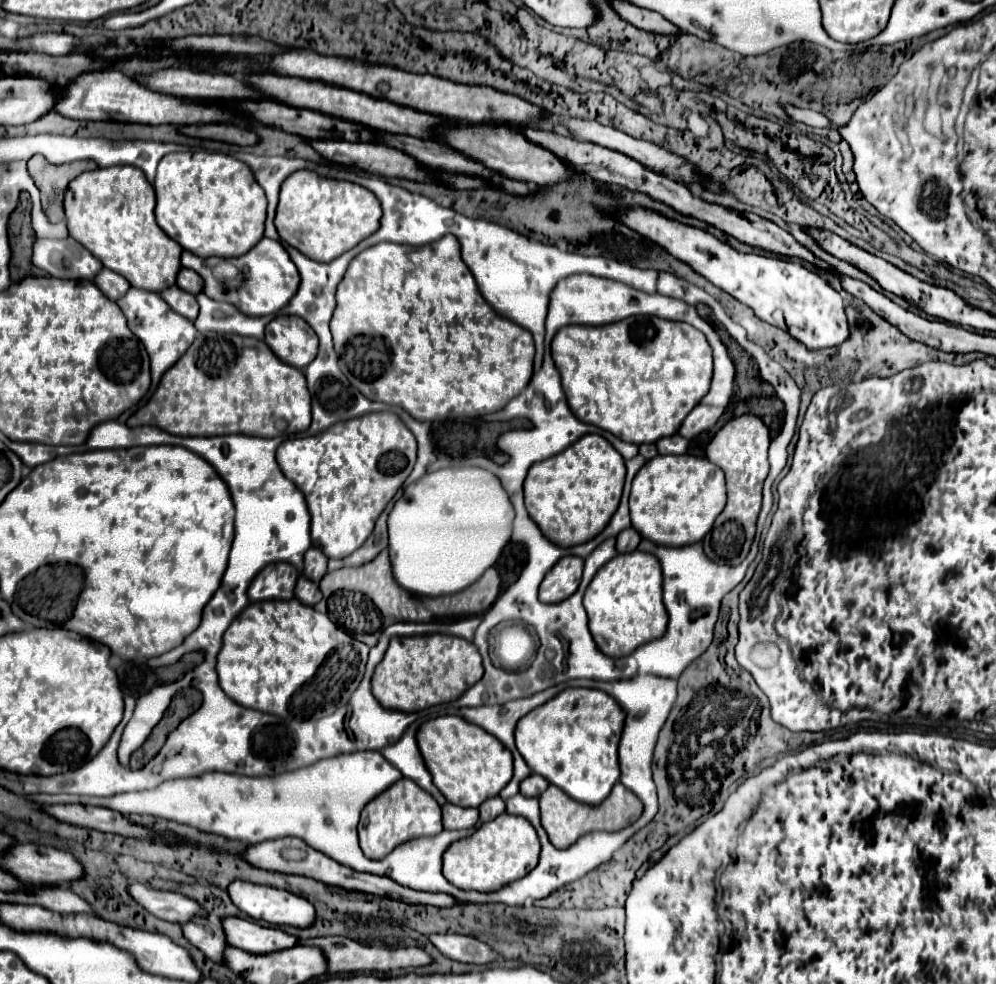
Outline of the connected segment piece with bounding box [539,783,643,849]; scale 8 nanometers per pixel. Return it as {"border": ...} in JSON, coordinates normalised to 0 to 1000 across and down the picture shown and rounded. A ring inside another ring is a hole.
{"border":[[[617,796],[613,808],[601,818],[581,816],[581,814],[569,810],[561,800],[551,798],[551,802],[547,806],[543,806],[543,810],[541,810],[541,818],[543,818],[543,838],[549,845],[551,855],[561,863],[569,863],[581,851],[585,851],[587,847],[593,847],[593,845],[621,845],[621,842],[630,840],[632,836],[640,834],[642,828],[646,826],[646,816],[640,812],[640,808],[636,808],[623,796]]]}

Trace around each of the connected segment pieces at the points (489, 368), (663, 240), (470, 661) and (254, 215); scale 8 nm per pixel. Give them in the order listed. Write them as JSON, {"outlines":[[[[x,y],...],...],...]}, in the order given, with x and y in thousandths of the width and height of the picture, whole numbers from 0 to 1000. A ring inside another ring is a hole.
{"outlines":[[[[447,239],[425,251],[381,247],[362,255],[338,294],[332,340],[340,375],[372,408],[405,414],[419,428],[483,424],[505,416],[535,381],[537,351],[529,334],[499,320],[483,302],[463,263],[461,245]]],[[[626,212],[619,223],[670,253],[676,261],[692,267],[716,290],[754,312],[764,326],[788,334],[810,355],[820,357],[830,353],[842,353],[854,342],[842,298],[832,292],[830,286],[824,284],[818,275],[810,275],[804,267],[762,259],[746,259],[710,235],[684,229],[652,212]]],[[[453,645],[395,647],[385,672],[377,678],[372,700],[377,710],[389,721],[423,723],[441,714],[461,710],[485,688],[481,662],[475,653]]],[[[170,155],[154,184],[160,231],[184,253],[200,261],[242,261],[260,247],[266,233],[268,204],[252,172],[224,155]]]]}

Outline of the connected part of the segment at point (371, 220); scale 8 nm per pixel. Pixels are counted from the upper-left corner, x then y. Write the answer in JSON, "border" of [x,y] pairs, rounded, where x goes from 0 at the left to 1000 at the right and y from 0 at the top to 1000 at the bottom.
{"border":[[[302,172],[282,186],[276,231],[280,241],[310,263],[330,267],[377,237],[383,223],[379,200],[352,184],[340,184]]]}

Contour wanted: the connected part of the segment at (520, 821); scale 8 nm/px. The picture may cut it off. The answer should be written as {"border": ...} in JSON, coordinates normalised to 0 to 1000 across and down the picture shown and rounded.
{"border":[[[505,826],[499,832],[485,836],[475,849],[457,855],[445,869],[445,889],[461,903],[475,903],[483,908],[499,905],[539,881],[541,853],[535,838],[527,830]]]}

